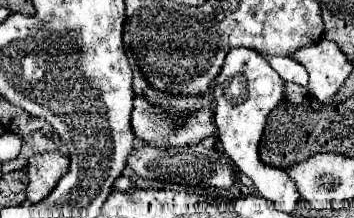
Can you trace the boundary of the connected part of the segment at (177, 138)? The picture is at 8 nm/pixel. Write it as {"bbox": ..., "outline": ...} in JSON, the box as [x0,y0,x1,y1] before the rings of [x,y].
{"bbox":[130,97,216,147],"outline":[[[136,97],[130,123],[138,139],[156,147],[192,145],[200,143],[208,135],[216,137],[216,127],[210,107],[196,111],[188,121],[176,125],[174,119],[168,119],[162,109],[152,107],[144,97]]]}

